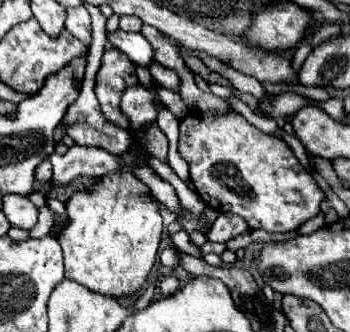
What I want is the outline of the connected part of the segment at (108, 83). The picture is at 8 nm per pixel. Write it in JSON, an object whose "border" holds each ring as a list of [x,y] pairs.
{"border":[[[108,48],[102,56],[102,64],[96,74],[94,92],[102,106],[104,116],[116,126],[122,126],[122,128],[128,126],[128,118],[122,116],[118,104],[120,104],[122,90],[136,82],[138,78],[136,78],[134,64],[130,62],[130,58],[126,58],[126,54],[122,54],[116,48]]]}

